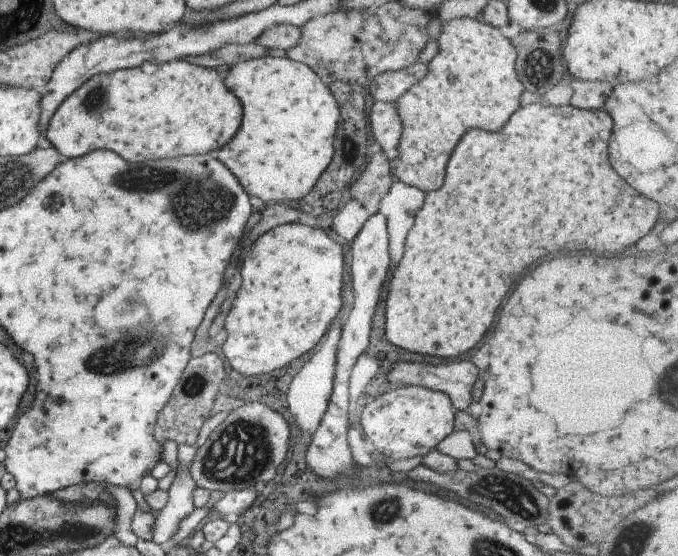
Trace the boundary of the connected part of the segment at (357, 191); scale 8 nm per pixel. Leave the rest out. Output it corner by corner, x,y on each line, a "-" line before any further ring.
381,150
370,156
363,170
350,182
348,193
367,211
368,217
378,212
378,204
391,186
389,163

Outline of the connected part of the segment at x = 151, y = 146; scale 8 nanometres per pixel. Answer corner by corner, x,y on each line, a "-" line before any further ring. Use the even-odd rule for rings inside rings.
183,59
162,63
145,61
136,67
95,75
85,81
55,110
45,130
45,138
65,159
106,149
121,156
125,162
145,162
151,158
171,158
171,150
193,150
195,154
217,150
237,132
239,122
239,102
213,69
192,65

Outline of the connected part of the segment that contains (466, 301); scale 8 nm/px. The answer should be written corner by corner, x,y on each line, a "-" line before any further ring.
529,104
521,106
513,112
509,122
501,128
497,134
481,132
479,128
471,128
461,136
457,142
457,148
453,148
449,162
445,166
445,180
441,188
429,191
424,196
423,204
416,212
412,225
406,234
403,247
403,256
399,259
397,266
393,268
391,280
387,288
385,300
385,336
391,344
395,344
401,350
413,352
413,354
429,354
437,358
455,358
469,348
473,348
485,330
493,324
495,312
501,304
501,298
505,298
511,284
539,258
547,254
555,254
559,250
593,250
593,252
626,252
633,248
639,238
643,238
651,230
651,226
657,220
657,204
653,200
643,198
635,190
631,190
609,166
607,162
607,140
611,136
611,118
601,110
579,110
573,106
539,106

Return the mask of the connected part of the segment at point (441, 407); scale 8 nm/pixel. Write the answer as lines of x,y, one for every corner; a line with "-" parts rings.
403,385
386,390
375,398
363,399
359,408
361,436
373,444
373,448
387,460
423,456
453,431
453,414
450,398
417,385

